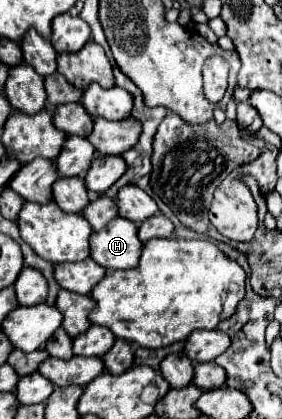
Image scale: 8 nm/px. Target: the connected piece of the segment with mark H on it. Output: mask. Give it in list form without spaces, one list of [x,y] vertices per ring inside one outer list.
[[[112,219],[104,229],[94,231],[90,235],[90,259],[94,259],[98,265],[106,267],[106,269],[132,269],[138,263],[140,251],[142,251],[142,243],[136,235],[138,227],[132,221],[126,219]]]

